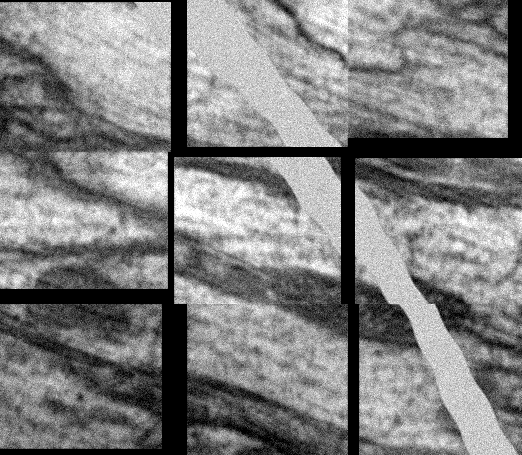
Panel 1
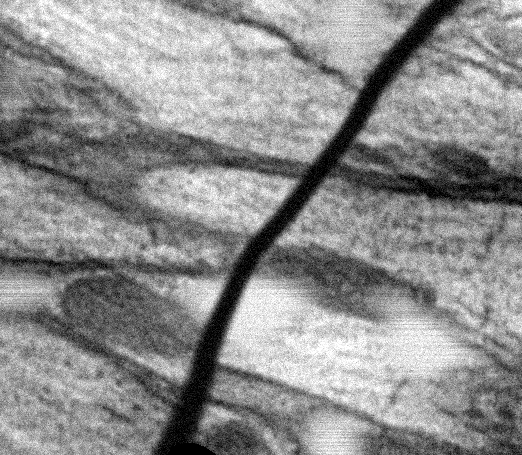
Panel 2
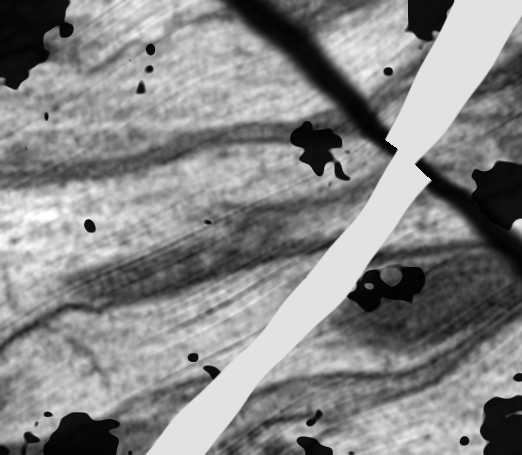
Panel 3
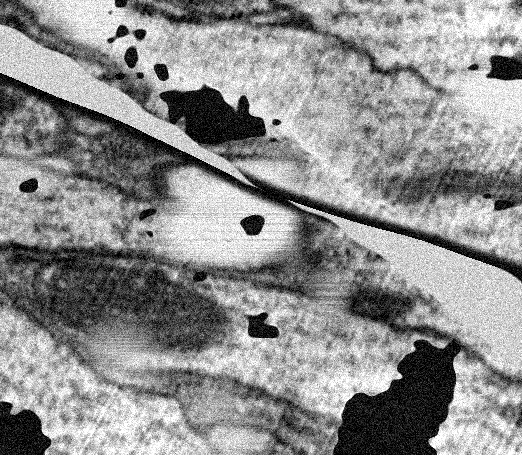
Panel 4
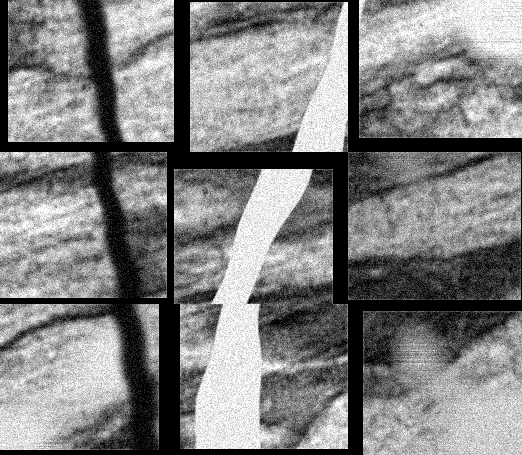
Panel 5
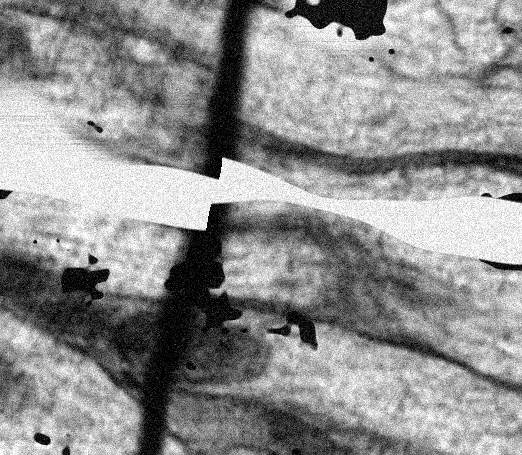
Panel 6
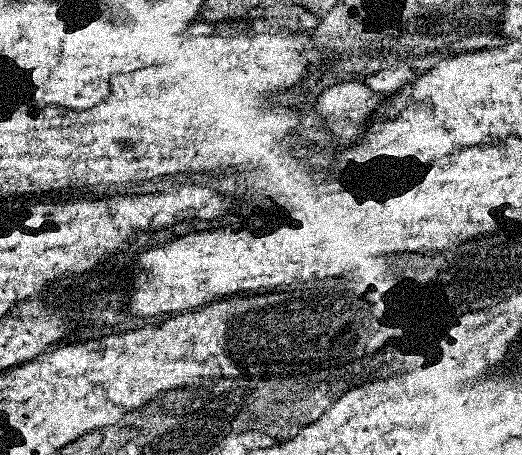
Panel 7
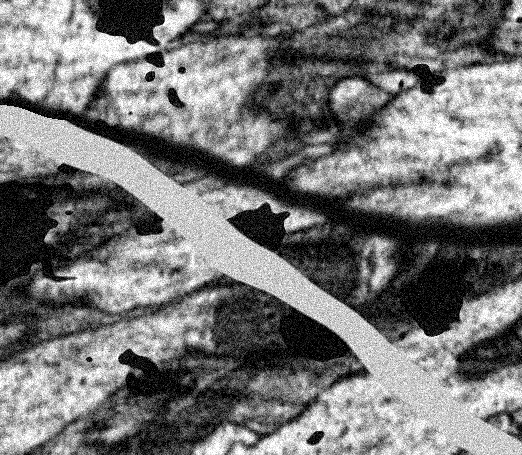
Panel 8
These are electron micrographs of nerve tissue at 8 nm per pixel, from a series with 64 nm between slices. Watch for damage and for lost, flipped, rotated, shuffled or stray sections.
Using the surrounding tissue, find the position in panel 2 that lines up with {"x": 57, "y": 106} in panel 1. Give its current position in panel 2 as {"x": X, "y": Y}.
{"x": 82, "y": 109}

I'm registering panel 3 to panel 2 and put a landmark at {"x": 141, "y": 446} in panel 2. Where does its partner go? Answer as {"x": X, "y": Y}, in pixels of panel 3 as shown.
{"x": 450, "y": 440}

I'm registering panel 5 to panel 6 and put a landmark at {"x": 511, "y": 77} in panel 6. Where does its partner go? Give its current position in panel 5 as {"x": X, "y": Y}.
{"x": 19, "y": 79}

